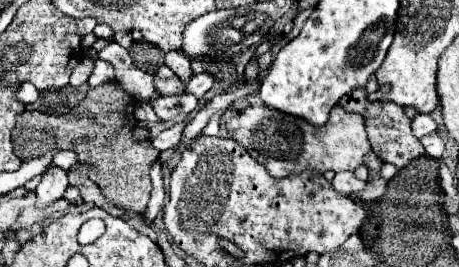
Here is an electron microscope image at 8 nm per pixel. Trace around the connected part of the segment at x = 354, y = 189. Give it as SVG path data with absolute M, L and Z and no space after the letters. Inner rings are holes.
M337 172L331 184L333 184L335 190L339 190L339 192L343 192L347 196L353 196L353 194L361 192L367 186L367 182L359 180L353 172Z

